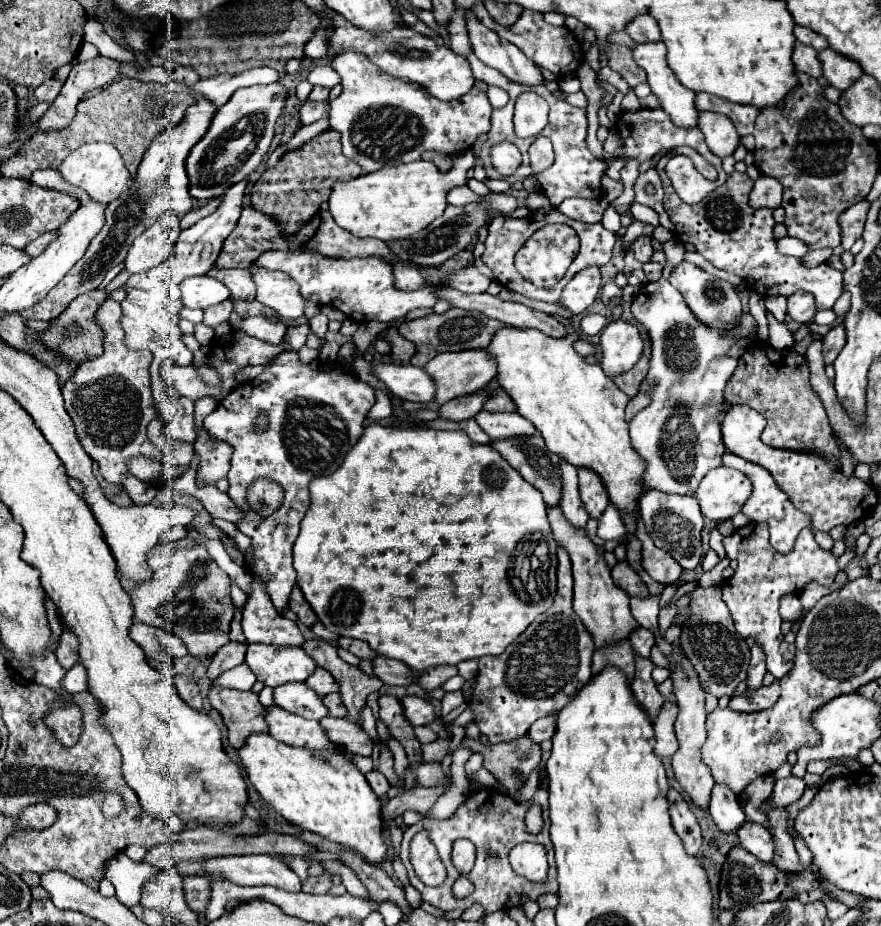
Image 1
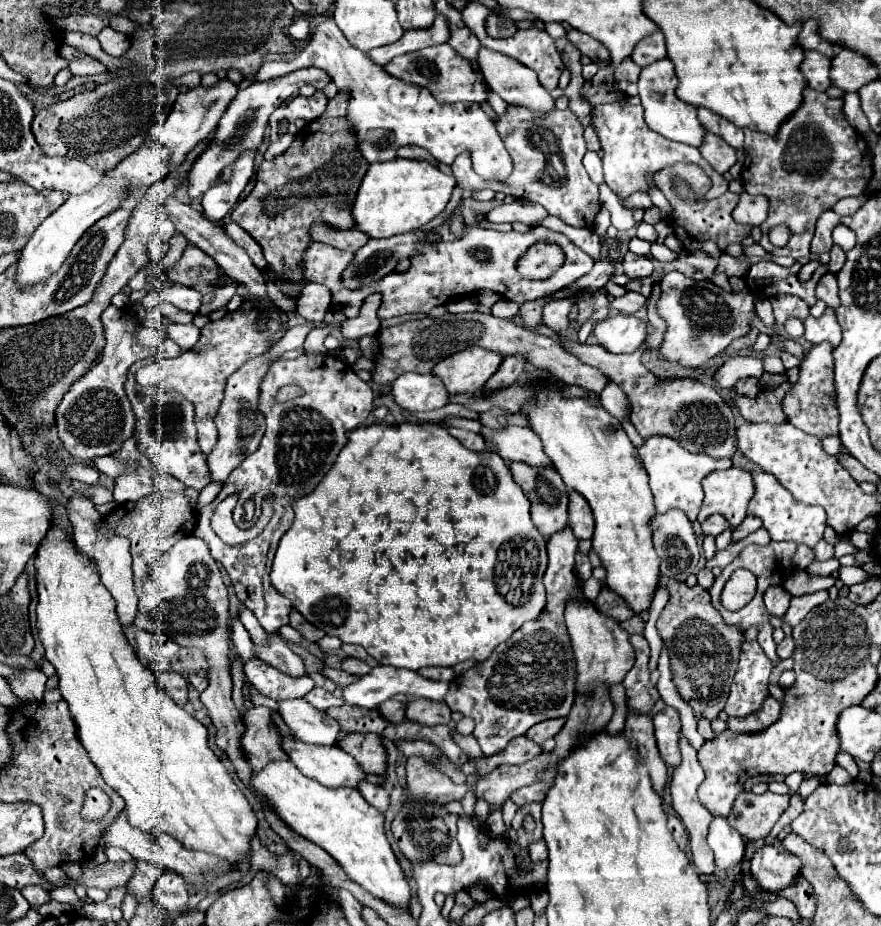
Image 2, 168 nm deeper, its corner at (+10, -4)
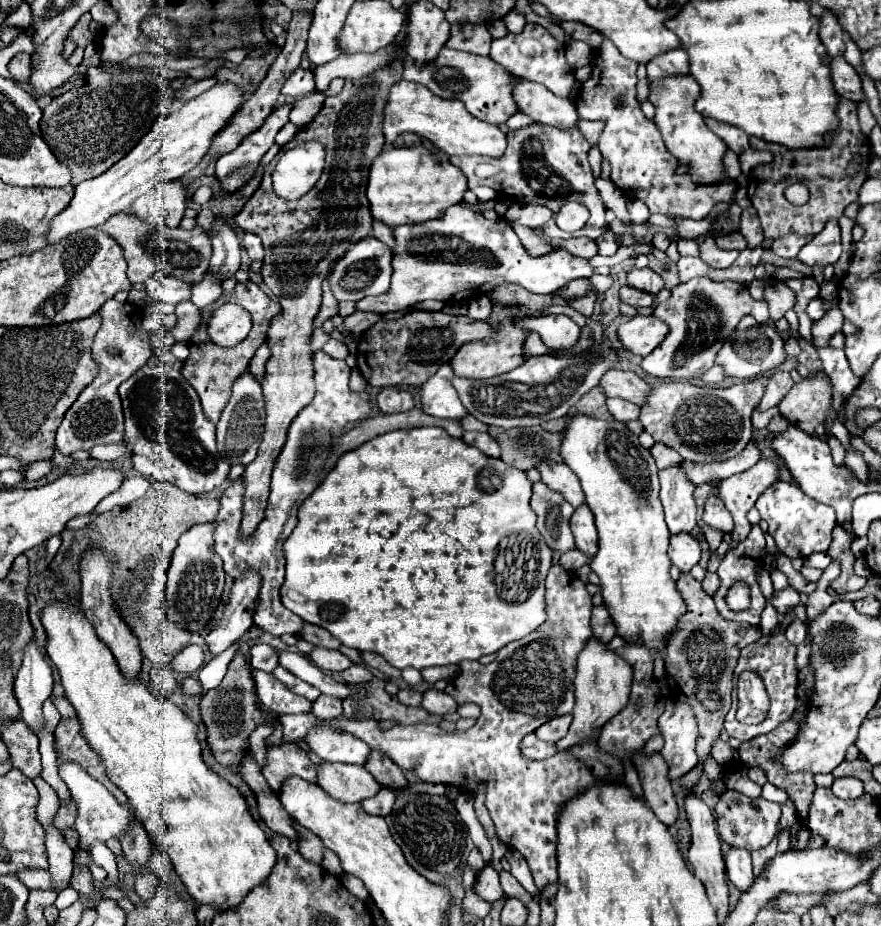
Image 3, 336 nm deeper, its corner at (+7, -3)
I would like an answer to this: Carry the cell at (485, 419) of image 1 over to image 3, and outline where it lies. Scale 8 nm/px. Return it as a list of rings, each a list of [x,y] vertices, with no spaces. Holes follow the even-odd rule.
[[[547,462],[547,464],[539,464],[537,468],[541,472],[543,482],[563,494],[563,498],[573,506],[579,508],[581,504],[585,504],[585,496],[579,484],[579,478],[575,478],[575,474],[571,472],[571,468],[567,464],[557,464],[557,462]]]

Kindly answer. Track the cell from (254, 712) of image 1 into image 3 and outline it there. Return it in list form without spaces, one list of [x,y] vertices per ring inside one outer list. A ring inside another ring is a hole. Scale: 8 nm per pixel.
[[[283,742],[281,746],[267,746],[267,766],[263,776],[269,782],[269,788],[279,794],[287,778],[299,776],[311,784],[317,784],[317,766],[311,764],[305,750],[297,744]]]

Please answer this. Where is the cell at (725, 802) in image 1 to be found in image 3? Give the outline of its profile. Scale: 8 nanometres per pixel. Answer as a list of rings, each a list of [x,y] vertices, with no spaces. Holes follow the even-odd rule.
[[[729,848],[725,856],[725,866],[727,866],[727,876],[731,884],[739,892],[747,892],[755,880],[753,866],[751,866],[751,854],[737,850],[737,848]]]

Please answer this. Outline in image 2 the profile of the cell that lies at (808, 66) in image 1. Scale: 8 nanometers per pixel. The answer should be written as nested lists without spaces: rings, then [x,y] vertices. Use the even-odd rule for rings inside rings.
[[[804,51],[804,61],[800,63],[800,73],[806,77],[808,85],[816,91],[826,91],[828,83],[828,61],[830,57],[820,55],[816,51]]]

